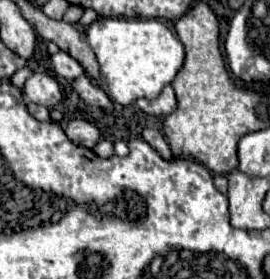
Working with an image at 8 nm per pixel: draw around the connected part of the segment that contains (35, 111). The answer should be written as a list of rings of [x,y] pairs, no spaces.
[[[27,103],[27,111],[31,117],[35,117],[37,121],[50,121],[50,114],[47,108],[36,105],[35,103]]]

